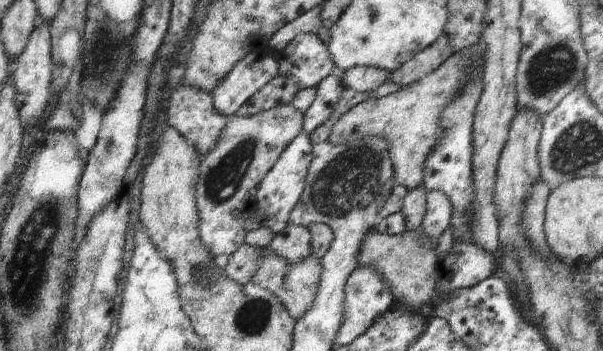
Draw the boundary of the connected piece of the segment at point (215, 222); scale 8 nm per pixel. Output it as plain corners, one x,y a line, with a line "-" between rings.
292,105
276,106
251,117
229,117
229,123
212,152
201,162
197,207
201,214
201,239
220,261
244,245
247,222
258,212
257,192
266,175
277,166
286,147
305,130
305,113

